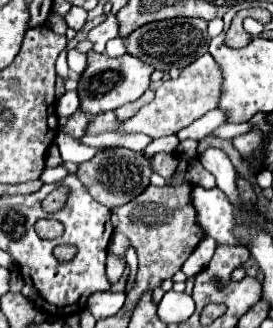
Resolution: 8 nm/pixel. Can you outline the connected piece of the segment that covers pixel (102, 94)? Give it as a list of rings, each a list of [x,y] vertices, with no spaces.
[[[87,52],[87,68],[79,78],[77,84],[77,94],[81,102],[81,112],[87,116],[95,116],[99,112],[107,110],[117,110],[123,104],[135,102],[147,88],[149,88],[149,76],[153,68],[145,66],[139,58],[133,58],[129,54],[121,58],[109,58],[107,54],[97,54],[97,52]]]

